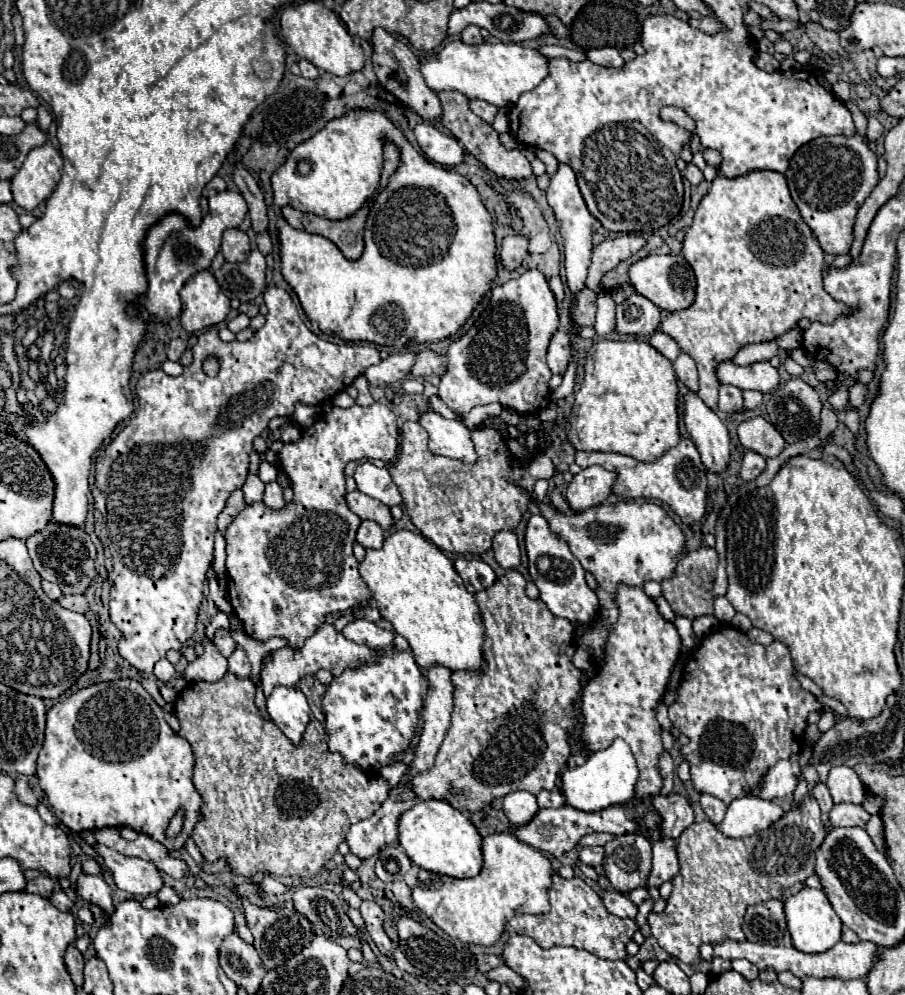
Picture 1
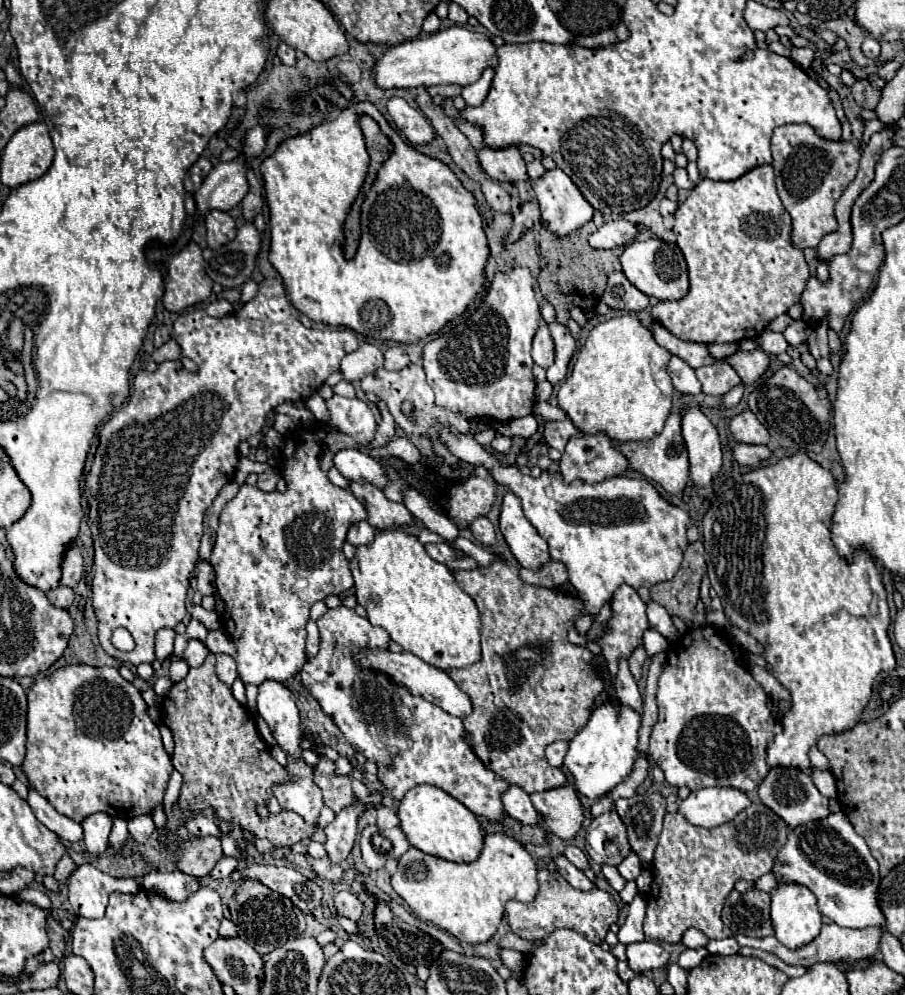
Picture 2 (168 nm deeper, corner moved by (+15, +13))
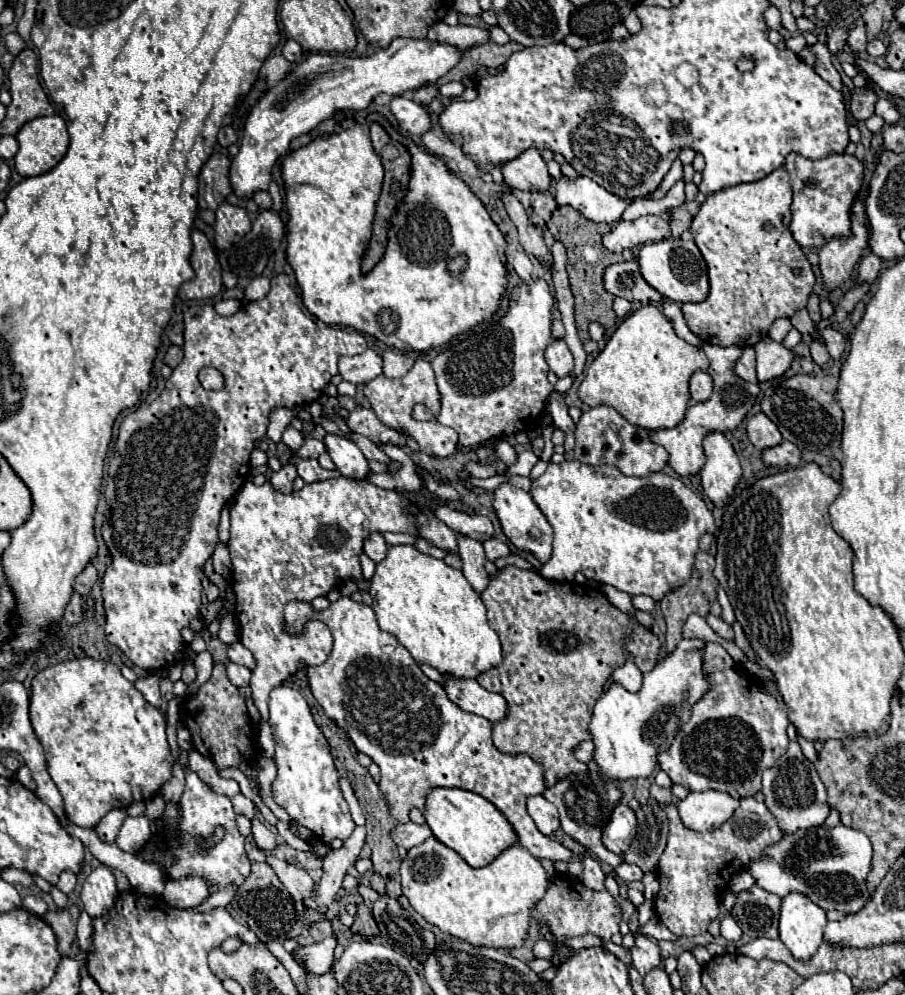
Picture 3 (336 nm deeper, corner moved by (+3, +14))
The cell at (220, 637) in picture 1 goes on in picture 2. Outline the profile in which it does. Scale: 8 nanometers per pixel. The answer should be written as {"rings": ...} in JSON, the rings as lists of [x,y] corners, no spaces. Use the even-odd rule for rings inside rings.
{"rings":[[[223,629],[209,631],[209,635],[205,639],[205,645],[211,653],[225,653],[225,655],[231,655],[231,657],[237,655],[237,649],[235,649],[233,641],[229,639],[229,635]]]}

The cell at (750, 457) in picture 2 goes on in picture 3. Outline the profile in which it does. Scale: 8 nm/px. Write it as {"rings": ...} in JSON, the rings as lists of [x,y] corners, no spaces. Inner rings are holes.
{"rings":[[[783,440],[781,444],[767,448],[761,452],[761,460],[769,466],[779,466],[779,468],[787,468],[787,466],[799,466],[801,462],[801,452],[797,446],[793,446],[791,442]]]}

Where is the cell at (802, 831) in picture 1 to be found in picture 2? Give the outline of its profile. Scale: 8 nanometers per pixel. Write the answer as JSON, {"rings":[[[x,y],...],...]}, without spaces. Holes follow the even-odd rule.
{"rings":[[[759,801],[751,803],[733,821],[713,829],[695,827],[681,813],[667,813],[663,817],[663,831],[651,867],[653,881],[645,895],[645,937],[679,943],[689,927],[703,931],[709,939],[733,935],[721,921],[725,897],[733,891],[733,885],[739,879],[757,881],[761,875],[769,873],[787,835],[789,827]]]}

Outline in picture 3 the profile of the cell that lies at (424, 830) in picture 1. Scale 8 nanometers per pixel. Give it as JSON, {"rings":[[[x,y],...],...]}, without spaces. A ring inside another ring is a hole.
{"rings":[[[433,788],[427,794],[423,816],[433,836],[455,850],[469,866],[483,868],[491,864],[505,848],[517,842],[517,836],[507,818],[483,796],[461,788]]]}

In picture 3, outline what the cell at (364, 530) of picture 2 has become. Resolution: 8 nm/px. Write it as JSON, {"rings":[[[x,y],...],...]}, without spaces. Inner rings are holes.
{"rings":[[[371,532],[363,544],[363,550],[373,562],[381,562],[381,558],[385,558],[385,550],[387,550],[387,542],[385,542],[383,534]]]}

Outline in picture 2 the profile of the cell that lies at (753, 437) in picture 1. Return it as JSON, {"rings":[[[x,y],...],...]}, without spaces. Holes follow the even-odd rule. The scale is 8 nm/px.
{"rings":[[[747,409],[731,419],[731,433],[737,443],[769,443],[769,431]]]}

